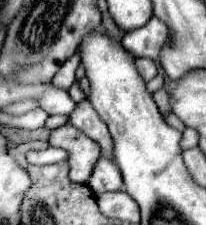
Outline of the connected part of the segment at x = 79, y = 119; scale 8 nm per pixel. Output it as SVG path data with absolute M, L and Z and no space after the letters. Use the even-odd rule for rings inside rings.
M84 98L82 102L76 104L72 116L70 116L70 122L82 130L86 136L90 136L92 140L96 140L102 148L102 154L112 158L112 138L108 134L108 128L104 124L104 120L100 120L100 116L96 116L96 110L92 108L90 100Z

